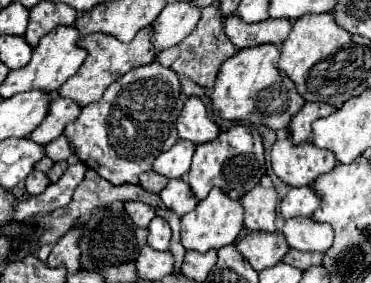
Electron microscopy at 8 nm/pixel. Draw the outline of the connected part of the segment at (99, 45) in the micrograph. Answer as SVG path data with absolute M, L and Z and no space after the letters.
M144 27L136 33L136 37L130 41L130 43L122 43L118 41L116 37L112 35L86 35L80 39L80 47L88 49L88 57L84 61L84 65L78 69L78 73L74 77L70 77L60 89L58 89L58 95L62 97L70 97L72 101L76 101L78 105L90 105L94 101L100 101L100 97L104 95L104 91L108 89L108 85L112 85L114 81L118 81L124 73L128 73L130 69L136 69L136 67L142 67L142 65L148 65L152 61L158 59L158 53L156 53L156 47L152 45L152 35L154 35L154 29L152 27Z

